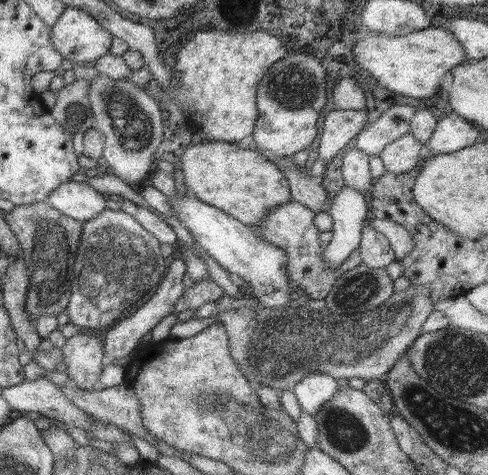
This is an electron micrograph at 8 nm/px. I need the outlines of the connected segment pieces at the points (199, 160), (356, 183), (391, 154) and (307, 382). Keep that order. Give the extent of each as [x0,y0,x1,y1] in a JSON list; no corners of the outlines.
[[180,141,294,227],[342,146,374,196],[379,133,424,174],[294,374,340,416]]

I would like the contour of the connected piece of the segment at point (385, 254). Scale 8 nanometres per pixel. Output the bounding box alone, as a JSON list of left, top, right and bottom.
[358,223,396,267]

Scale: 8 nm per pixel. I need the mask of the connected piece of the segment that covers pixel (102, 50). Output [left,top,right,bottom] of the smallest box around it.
[50,6,113,64]

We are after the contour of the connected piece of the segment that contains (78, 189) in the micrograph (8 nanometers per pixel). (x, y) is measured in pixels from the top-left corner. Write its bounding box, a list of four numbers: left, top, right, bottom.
[47,181,108,223]

